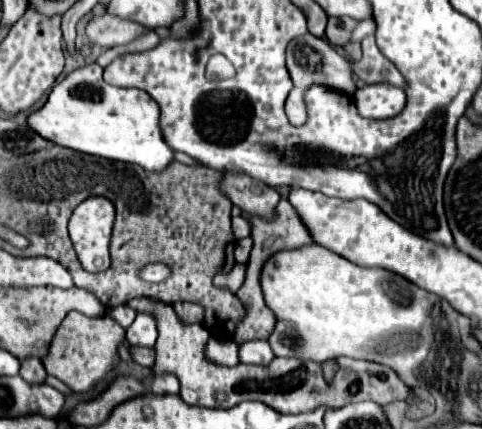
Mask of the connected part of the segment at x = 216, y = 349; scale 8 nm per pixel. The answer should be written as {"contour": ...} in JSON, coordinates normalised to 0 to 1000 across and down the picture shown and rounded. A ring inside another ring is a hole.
{"contour":[[[438,788],[429,802],[429,830],[463,853],[488,853],[496,848],[496,802],[475,788]]]}

